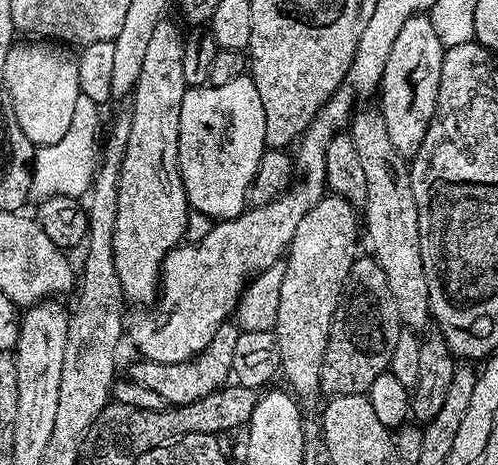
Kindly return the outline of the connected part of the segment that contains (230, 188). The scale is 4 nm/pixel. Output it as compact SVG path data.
M248 73L240 74L235 80L230 80L228 84L218 86L203 85L190 86L183 96L183 104L179 108L179 168L181 169L181 179L187 192L187 200L194 211L206 214L209 220L224 220L227 218L238 218L247 206L249 196L249 185L253 183L255 172L259 168L259 160L266 150L265 144L265 121L263 120L263 100L259 100L259 91L255 88L252 77Z

